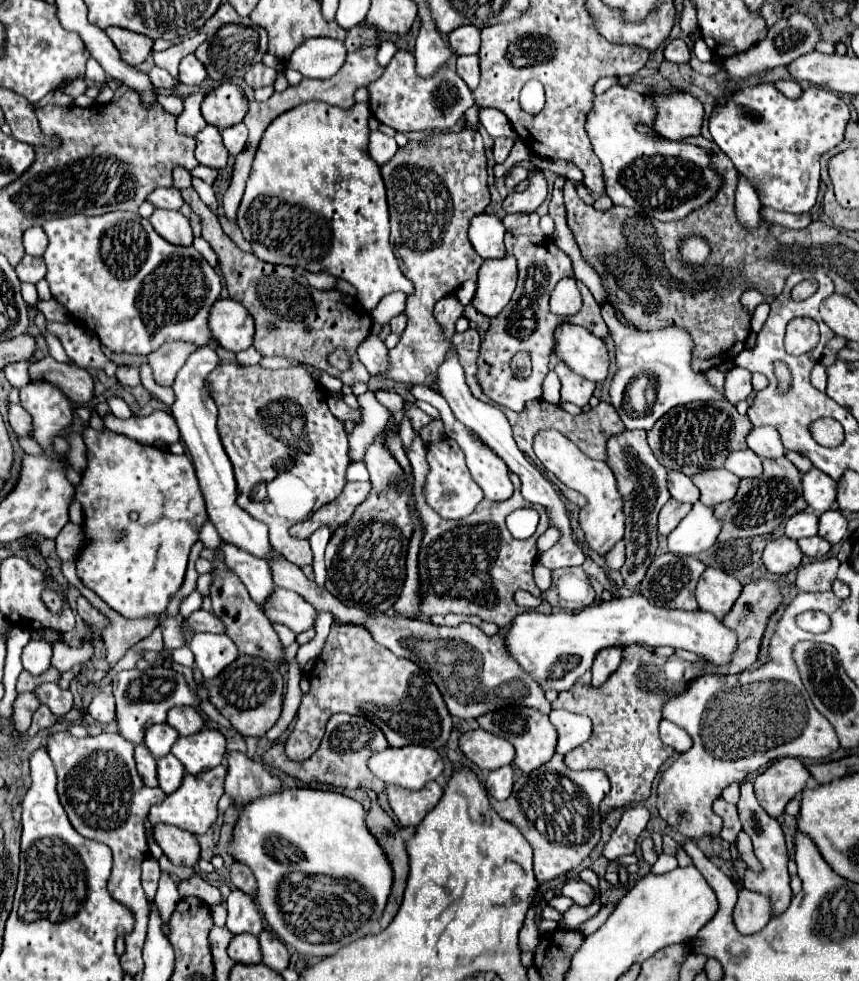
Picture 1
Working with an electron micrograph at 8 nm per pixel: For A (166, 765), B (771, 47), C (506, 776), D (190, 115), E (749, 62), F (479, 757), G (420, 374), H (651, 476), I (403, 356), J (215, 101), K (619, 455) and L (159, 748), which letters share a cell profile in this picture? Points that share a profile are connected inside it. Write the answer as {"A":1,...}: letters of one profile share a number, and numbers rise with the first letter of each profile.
{"A":1,"B":2,"C":3,"D":4,"E":2,"F":5,"G":6,"H":7,"I":6,"J":8,"K":7,"L":9}

